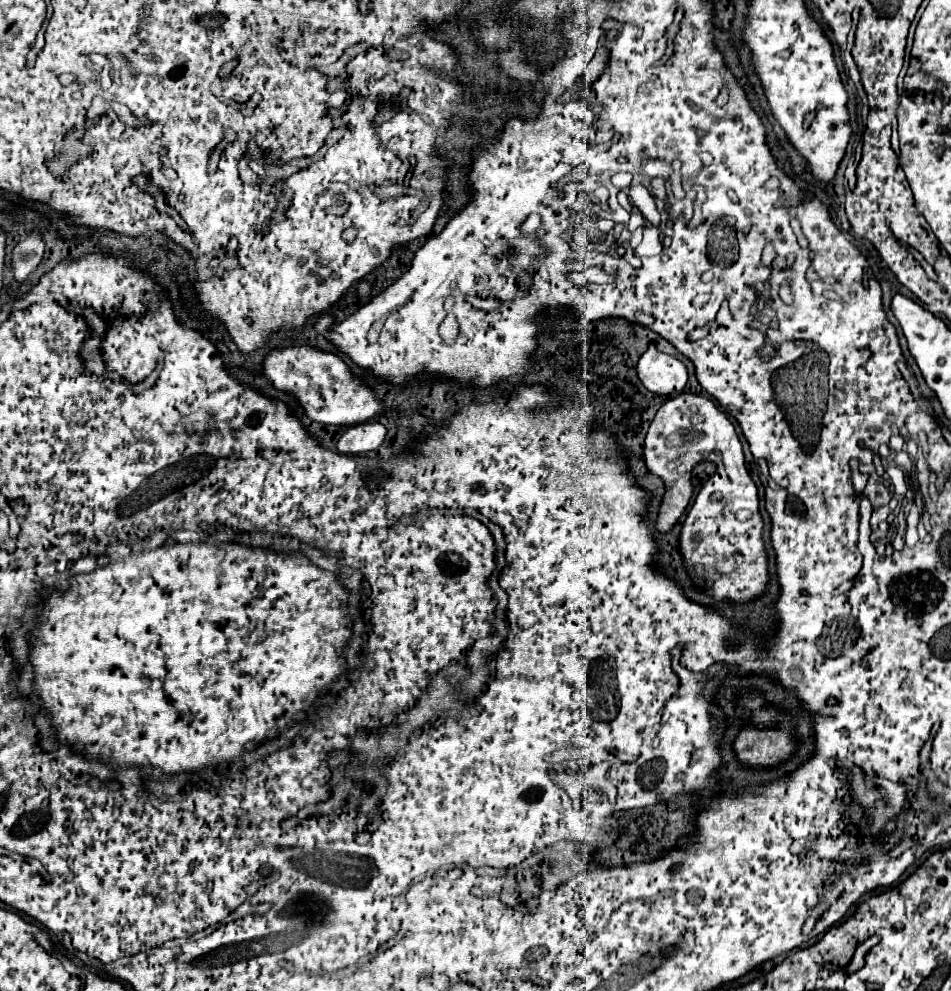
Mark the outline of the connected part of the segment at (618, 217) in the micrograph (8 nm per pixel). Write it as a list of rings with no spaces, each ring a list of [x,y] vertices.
[[[610,195],[608,199],[608,210],[601,211],[600,218],[613,220],[616,224],[621,221],[628,221],[631,211],[625,210],[618,202],[617,195]]]

